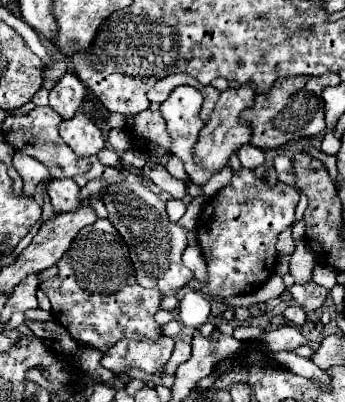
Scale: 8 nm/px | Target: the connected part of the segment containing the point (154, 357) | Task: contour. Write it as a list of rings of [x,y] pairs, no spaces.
[[[162,336],[160,340],[120,340],[102,356],[102,366],[114,374],[124,372],[128,366],[140,368],[154,374],[162,364],[168,362],[174,350],[174,340]]]

